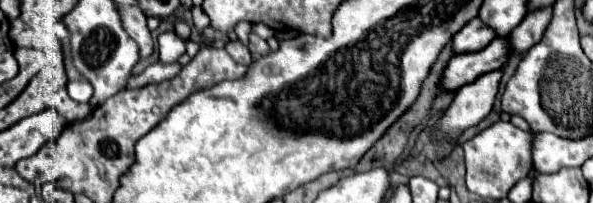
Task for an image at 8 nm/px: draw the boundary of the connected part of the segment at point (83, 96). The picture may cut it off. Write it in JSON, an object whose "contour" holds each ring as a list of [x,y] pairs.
{"contour":[[[85,79],[83,81],[69,81],[67,89],[69,89],[69,97],[77,103],[89,103],[93,97],[93,87]]]}

